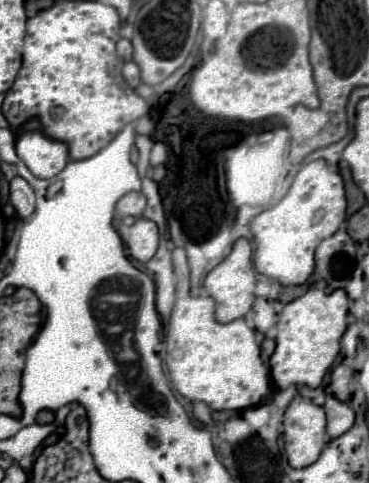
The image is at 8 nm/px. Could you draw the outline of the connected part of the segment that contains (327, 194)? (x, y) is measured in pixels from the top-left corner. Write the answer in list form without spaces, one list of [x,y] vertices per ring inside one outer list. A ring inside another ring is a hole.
[[[314,160],[300,168],[288,194],[270,210],[260,212],[250,230],[254,234],[254,266],[260,274],[284,284],[304,284],[314,270],[316,246],[332,236],[346,220],[346,194],[344,180],[334,172],[326,160]]]

